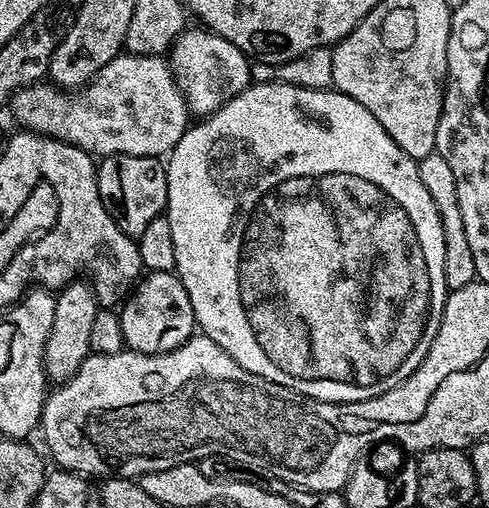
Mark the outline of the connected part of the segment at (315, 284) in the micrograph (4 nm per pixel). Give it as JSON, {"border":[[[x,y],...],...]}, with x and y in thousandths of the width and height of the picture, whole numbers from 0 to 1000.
{"border":[[[517,161],[489,185],[481,185],[481,193],[472,193],[472,201],[464,201],[448,217],[389,242],[374,272],[366,272],[354,297],[344,301],[337,341],[342,343],[342,390],[346,392],[342,423],[350,437],[350,469],[358,476],[358,533],[374,555],[374,571],[382,571],[382,587],[391,587],[391,610],[401,644],[423,665],[431,665],[431,673],[440,673],[456,689],[464,689],[464,697],[472,697],[472,705],[481,705],[481,713],[489,713],[489,720],[497,720],[497,728],[513,728],[513,736],[530,736],[530,744],[546,744],[546,752],[587,760],[611,776],[632,780],[638,787],[708,795],[767,783],[775,776],[816,760],[861,719],[865,705],[873,705],[873,689],[881,689],[881,673],[890,673],[890,657],[898,650],[898,634],[906,626],[906,602],[914,581],[906,555],[906,484],[910,482],[906,437],[898,429],[898,413],[890,413],[890,398],[881,398],[881,382],[873,382],[873,366],[865,366],[865,358],[857,350],[853,317],[843,315],[824,295],[816,295],[808,272],[800,272],[800,264],[791,264],[791,256],[783,256],[783,248],[775,248],[775,232],[767,232],[767,224],[759,224],[759,217],[751,217],[751,209],[734,209],[734,201],[726,201],[726,193],[687,177]]]}

